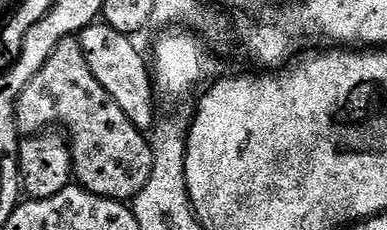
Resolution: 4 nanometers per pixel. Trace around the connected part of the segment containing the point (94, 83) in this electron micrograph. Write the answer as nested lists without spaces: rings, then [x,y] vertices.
[[[67,36],[62,42],[58,42],[58,46],[54,46],[54,54],[50,54],[50,58],[46,58],[46,66],[42,66],[42,70],[38,70],[34,78],[30,78],[16,103],[16,129],[21,137],[38,136],[57,126],[63,129],[68,143],[72,145],[72,171],[79,187],[102,198],[131,202],[136,199],[142,186],[150,182],[150,174],[154,170],[154,154],[149,137],[138,131],[118,107],[118,102],[114,102],[114,98],[110,98],[106,90],[102,90],[98,78],[94,78],[90,65],[86,63],[86,54],[82,52],[76,36]]]

